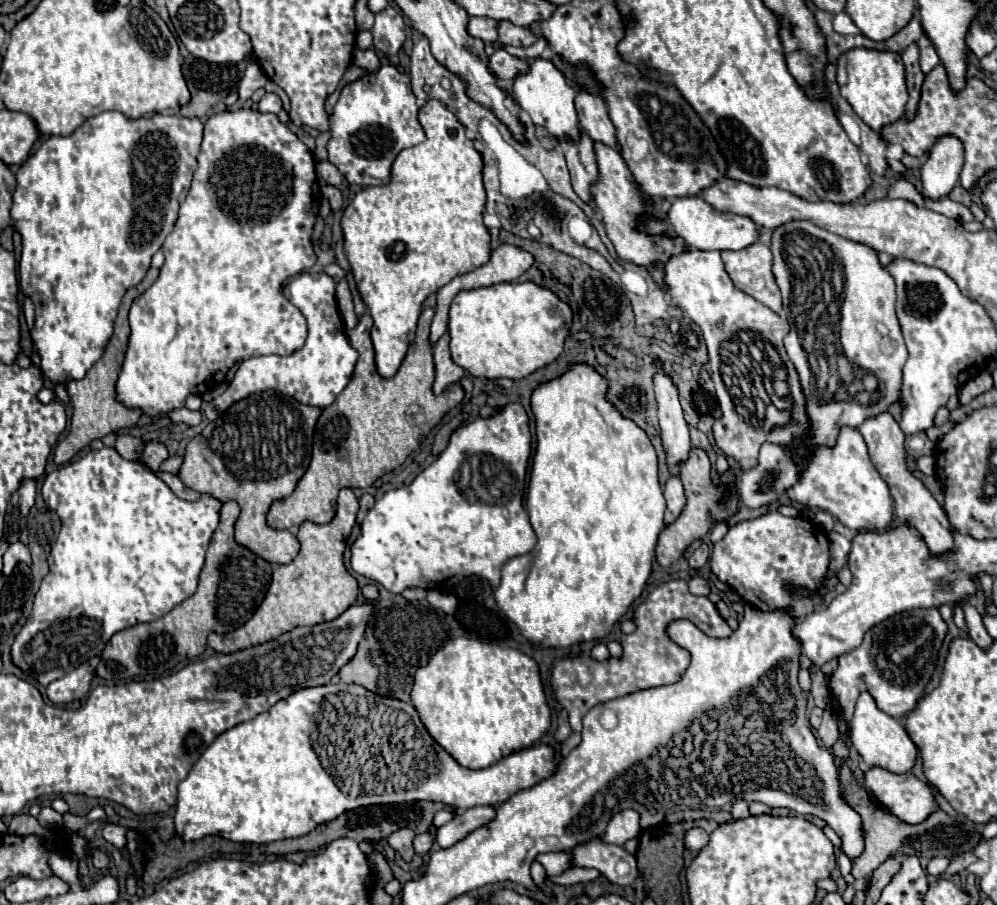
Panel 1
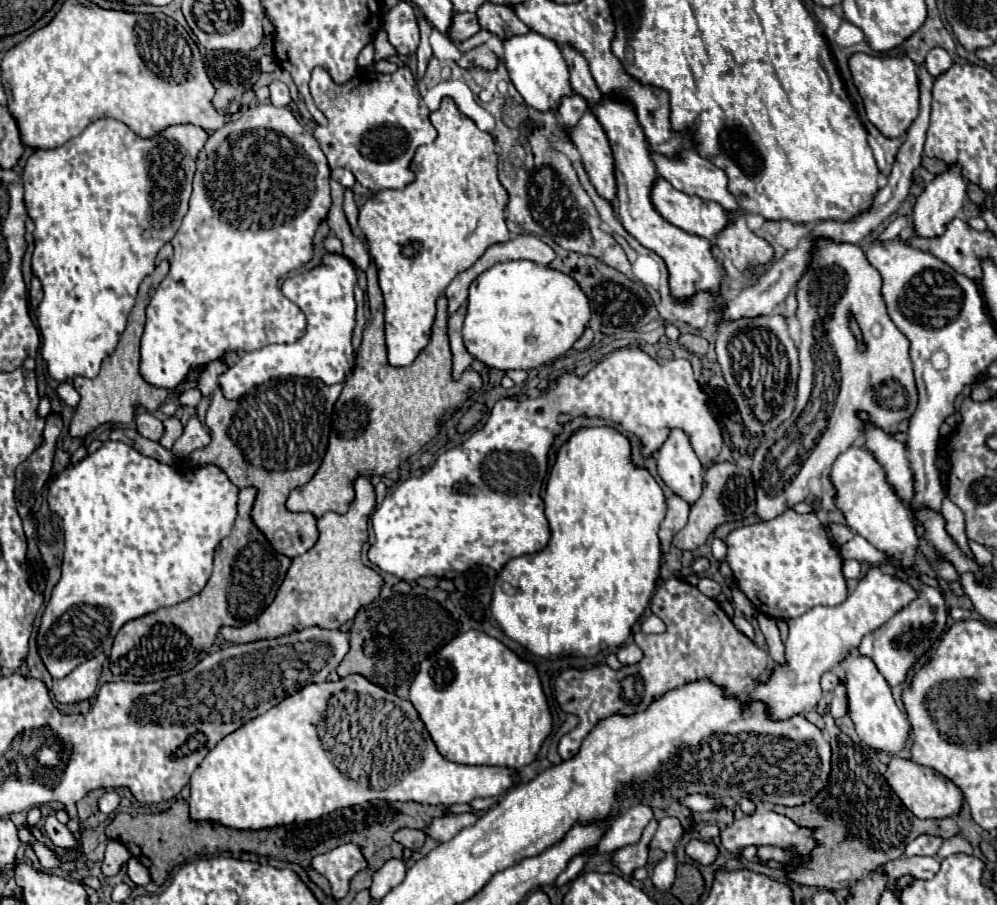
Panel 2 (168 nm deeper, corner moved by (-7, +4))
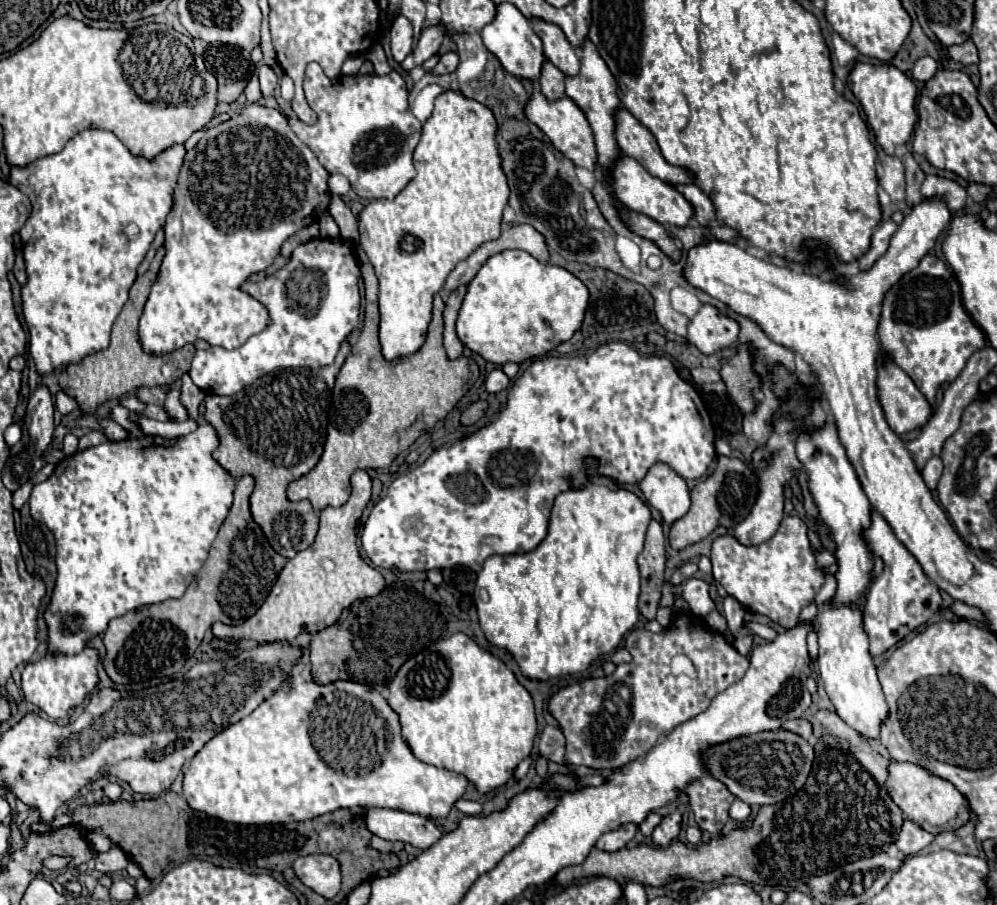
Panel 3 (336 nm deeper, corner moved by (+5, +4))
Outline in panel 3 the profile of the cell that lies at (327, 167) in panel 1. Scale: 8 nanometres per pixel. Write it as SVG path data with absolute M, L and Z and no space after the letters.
M332 174L328 180L328 186L330 186L330 192L338 196L344 196L350 192L350 182L342 174Z

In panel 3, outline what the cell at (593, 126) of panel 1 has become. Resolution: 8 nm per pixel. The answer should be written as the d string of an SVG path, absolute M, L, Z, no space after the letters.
M530 18L530 22L532 22L534 32L540 36L542 44L544 44L546 58L556 68L560 68L566 76L576 76L578 68L580 68L580 58L578 58L576 50L570 46L562 28L552 22L544 22L540 18Z

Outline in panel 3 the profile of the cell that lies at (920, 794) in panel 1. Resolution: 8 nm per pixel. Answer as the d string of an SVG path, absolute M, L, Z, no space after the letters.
M892 762L888 768L888 790L896 806L904 812L906 818L914 820L928 832L944 832L944 830L956 830L968 824L972 812L968 806L968 800L948 782L942 780L934 774L930 774L926 768L918 764L908 764L908 762Z

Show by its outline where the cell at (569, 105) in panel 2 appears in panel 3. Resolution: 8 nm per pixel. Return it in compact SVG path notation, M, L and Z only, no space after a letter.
M546 60L542 64L542 72L540 72L540 90L548 100L556 100L564 96L564 74L550 64L550 60Z

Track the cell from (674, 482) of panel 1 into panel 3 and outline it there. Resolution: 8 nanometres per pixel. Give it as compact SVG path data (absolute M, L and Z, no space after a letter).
M652 520L646 534L646 544L642 554L638 556L638 568L642 576L642 592L640 592L640 614L646 620L656 618L658 602L662 598L664 584L664 532L662 524Z

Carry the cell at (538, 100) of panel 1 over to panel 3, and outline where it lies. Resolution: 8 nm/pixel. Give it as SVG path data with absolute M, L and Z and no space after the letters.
M502 2L496 6L496 16L490 24L486 24L482 28L482 42L484 46L500 60L500 64L514 74L516 78L528 78L528 80L538 80L542 64L544 64L544 52L542 52L542 40L536 36L536 32L532 30L532 24L526 16L522 16L522 12L510 4L510 2Z

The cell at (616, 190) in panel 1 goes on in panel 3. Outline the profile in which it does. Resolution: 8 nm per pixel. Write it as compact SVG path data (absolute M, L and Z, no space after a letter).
M522 80L526 86L530 86L530 100L524 104L524 112L526 118L536 124L554 144L554 148L558 148L566 158L570 158L576 166L584 166L588 170L596 168L596 146L594 146L594 134L592 128L588 124L586 114L578 108L578 104L574 104L574 100L570 100L568 96L558 98L558 100L546 100L546 96L542 96L542 92L532 88L530 80Z

